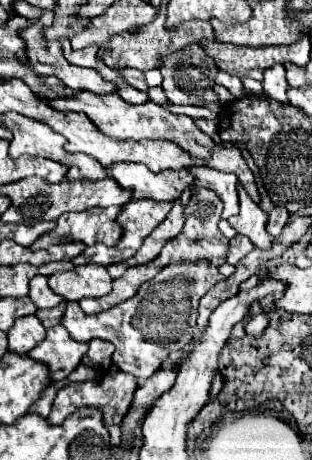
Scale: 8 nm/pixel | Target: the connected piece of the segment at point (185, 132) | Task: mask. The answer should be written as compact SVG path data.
M77 92L73 96L59 96L49 106L53 106L55 110L61 110L61 112L67 112L67 110L83 112L103 134L113 136L113 138L121 138L121 140L143 140L143 138L149 138L149 140L169 140L169 142L175 142L185 152L189 152L191 158L205 162L205 166L221 170L221 172L237 174L237 178L243 184L243 188L247 190L247 194L257 204L261 202L261 196L259 196L255 180L253 180L253 172L249 170L249 166L247 166L239 146L215 144L207 134L203 134L195 126L193 118L189 118L189 116L171 114L165 106L157 106L153 102L145 102L145 104L133 106L133 104L127 104L125 100L121 100L117 94L103 94L101 96L101 94L93 94L93 92Z

